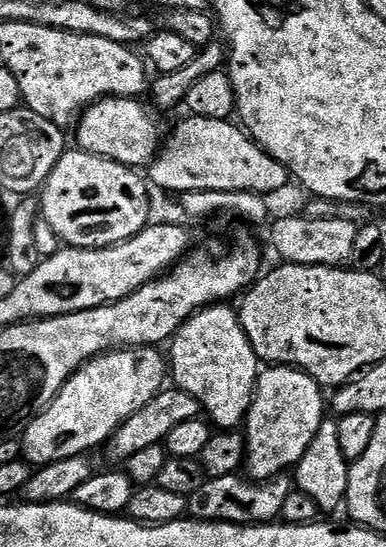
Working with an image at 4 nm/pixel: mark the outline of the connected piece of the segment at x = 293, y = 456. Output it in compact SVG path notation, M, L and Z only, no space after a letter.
M270 365L258 373L253 403L243 423L244 469L252 481L272 482L303 460L303 452L307 452L311 440L315 440L315 432L319 432L327 418L327 398L321 394L323 387L296 366Z

